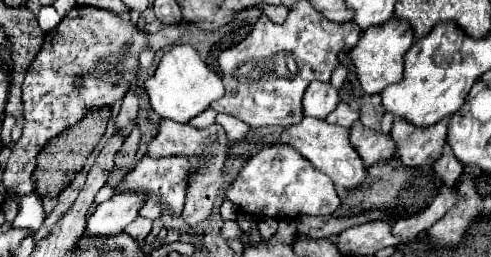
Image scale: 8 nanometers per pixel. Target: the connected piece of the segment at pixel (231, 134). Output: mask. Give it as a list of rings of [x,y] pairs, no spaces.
[[[218,113],[218,115],[216,115],[216,123],[220,123],[220,125],[226,129],[228,139],[230,139],[232,143],[242,141],[242,139],[250,133],[250,127],[248,127],[244,121],[240,121],[240,119],[232,117],[232,115],[226,115],[226,113]]]

